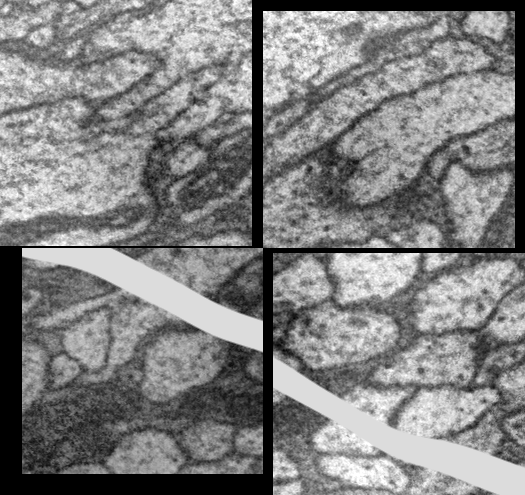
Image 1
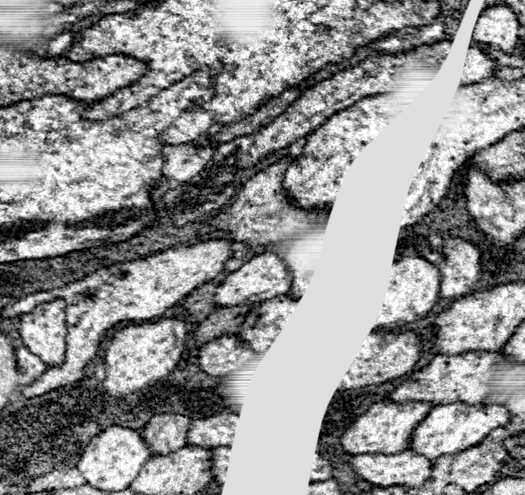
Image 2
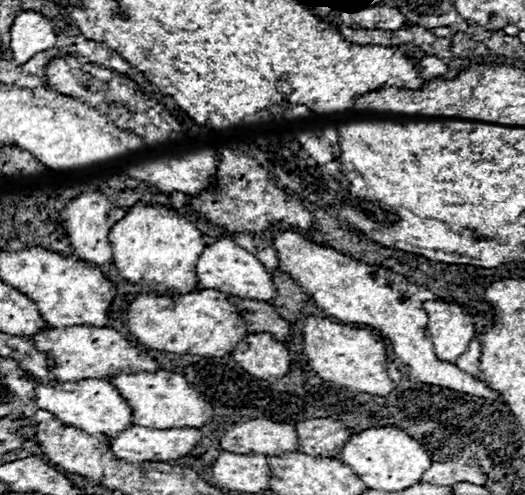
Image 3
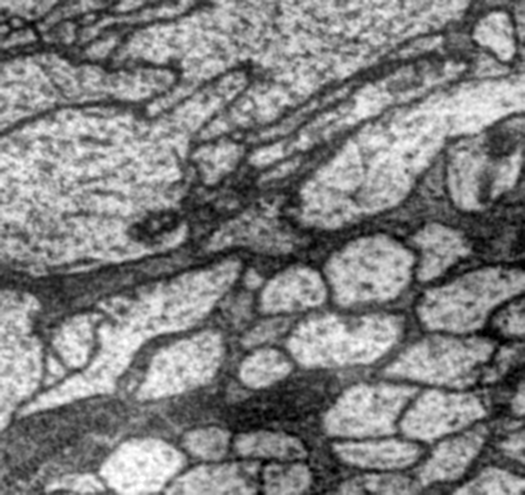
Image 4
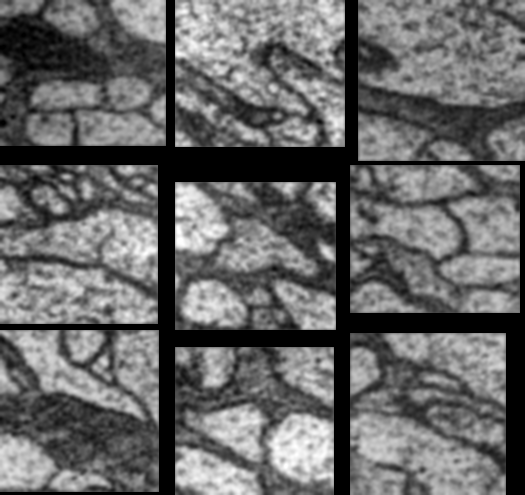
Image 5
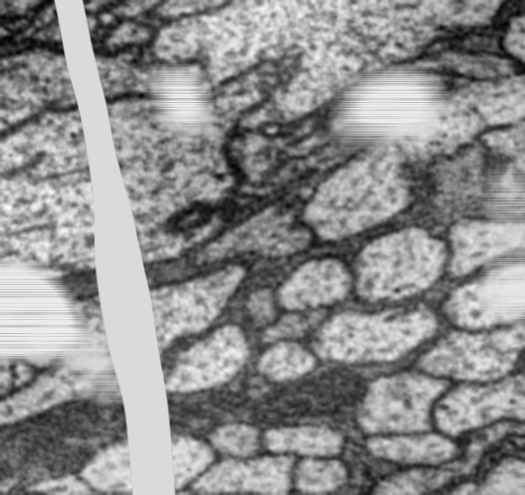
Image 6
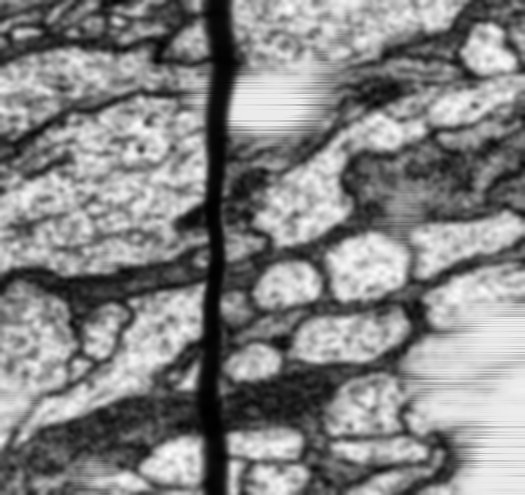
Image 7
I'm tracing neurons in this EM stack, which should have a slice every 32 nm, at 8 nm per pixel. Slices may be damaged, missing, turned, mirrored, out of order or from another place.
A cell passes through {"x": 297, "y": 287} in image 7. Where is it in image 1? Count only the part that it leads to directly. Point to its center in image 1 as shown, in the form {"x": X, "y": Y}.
{"x": 304, "y": 282}

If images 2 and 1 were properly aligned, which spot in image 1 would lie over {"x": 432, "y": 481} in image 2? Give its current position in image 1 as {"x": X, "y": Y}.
{"x": 415, "y": 488}

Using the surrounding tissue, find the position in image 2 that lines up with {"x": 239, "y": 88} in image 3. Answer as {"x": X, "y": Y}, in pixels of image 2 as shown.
{"x": 263, "y": 48}

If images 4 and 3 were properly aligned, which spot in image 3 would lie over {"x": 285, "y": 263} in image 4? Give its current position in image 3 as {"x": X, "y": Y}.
{"x": 237, "y": 239}

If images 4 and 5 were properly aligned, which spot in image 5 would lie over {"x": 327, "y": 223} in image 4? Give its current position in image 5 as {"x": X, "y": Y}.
{"x": 182, "y": 239}

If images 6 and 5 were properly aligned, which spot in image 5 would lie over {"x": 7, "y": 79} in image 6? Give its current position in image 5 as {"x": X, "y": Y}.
{"x": 138, "y": 236}

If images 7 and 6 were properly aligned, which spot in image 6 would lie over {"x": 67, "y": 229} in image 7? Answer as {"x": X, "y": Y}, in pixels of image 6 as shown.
{"x": 27, "y": 233}

